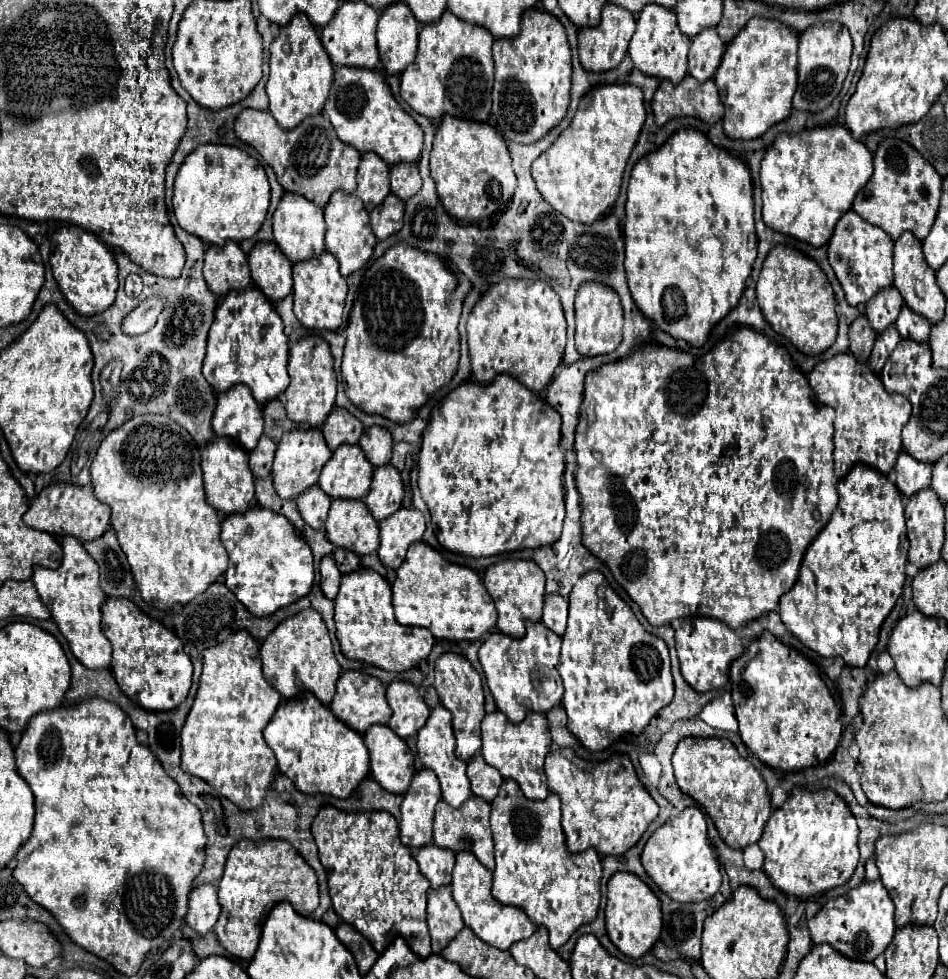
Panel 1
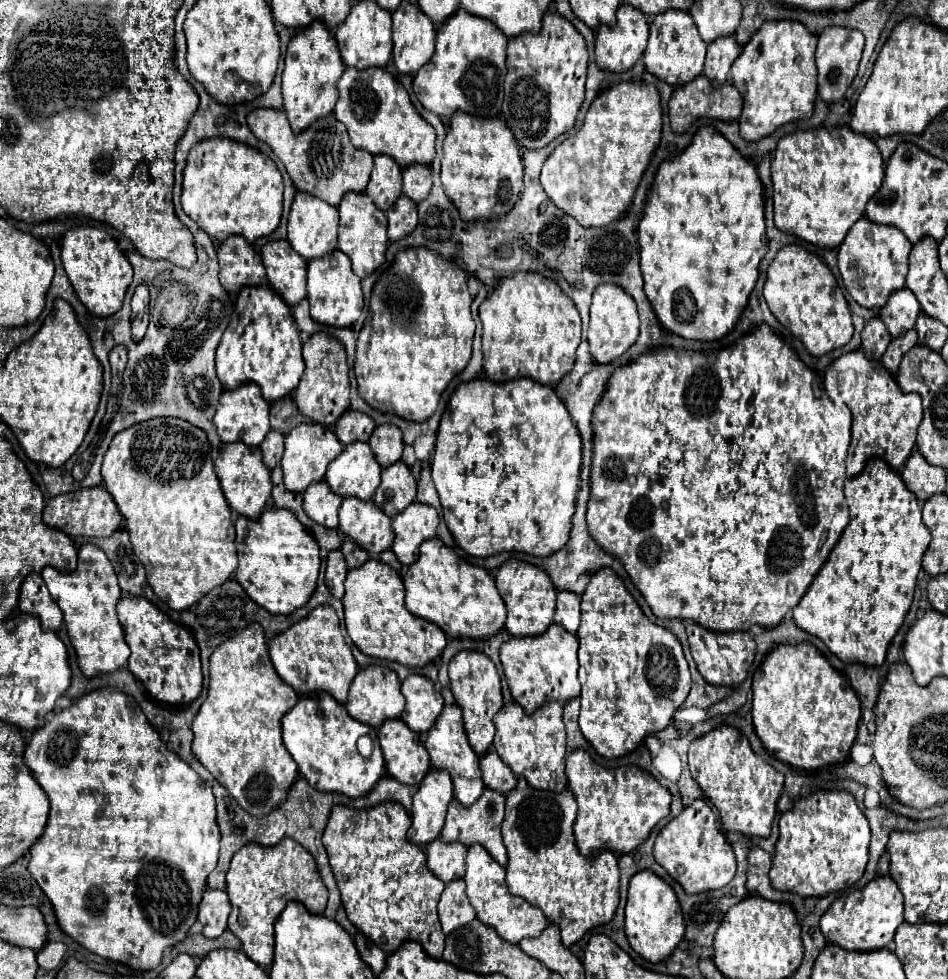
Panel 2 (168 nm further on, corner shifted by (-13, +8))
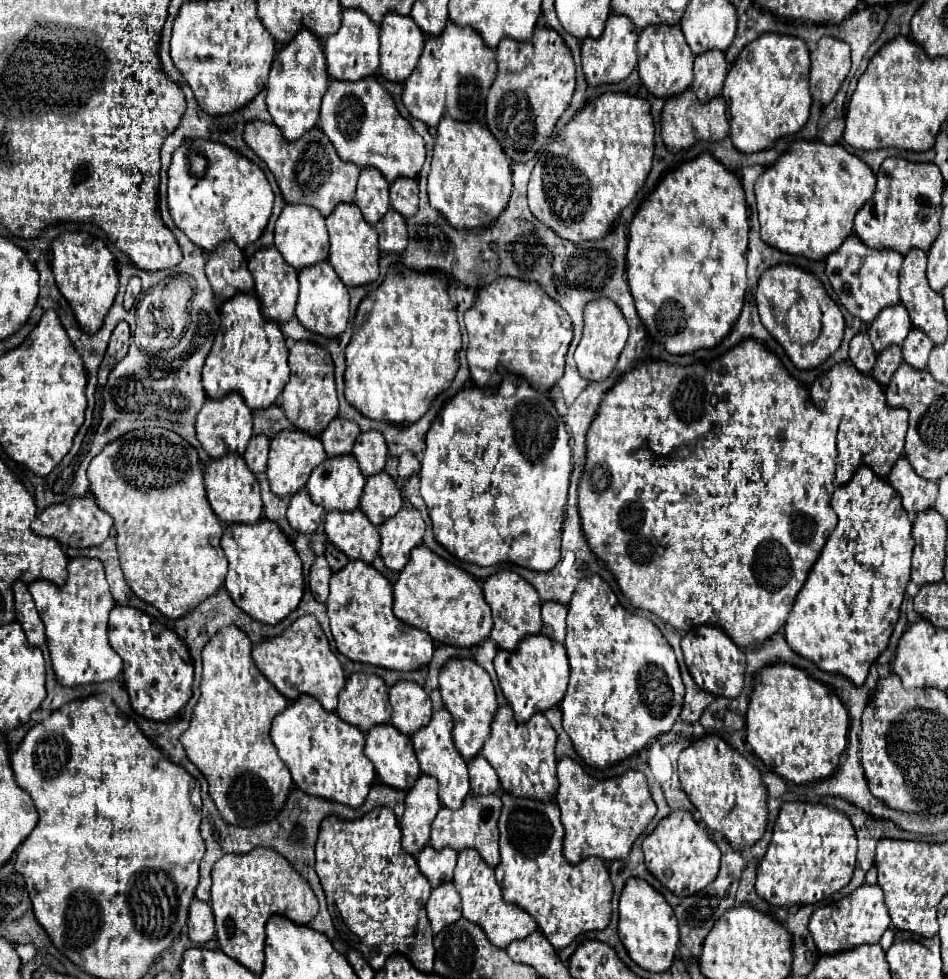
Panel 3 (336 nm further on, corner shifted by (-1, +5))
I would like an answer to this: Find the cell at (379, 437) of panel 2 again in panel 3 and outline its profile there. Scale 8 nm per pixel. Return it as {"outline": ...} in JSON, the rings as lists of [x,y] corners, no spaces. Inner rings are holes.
{"outline":[[[378,431],[360,433],[354,443],[352,455],[356,455],[358,465],[366,477],[376,475],[384,469],[386,459],[388,459],[386,439],[382,439],[382,433],[378,433]]]}

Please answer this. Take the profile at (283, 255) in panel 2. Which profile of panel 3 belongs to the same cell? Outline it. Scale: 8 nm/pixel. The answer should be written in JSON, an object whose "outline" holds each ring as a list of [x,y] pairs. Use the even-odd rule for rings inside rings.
{"outline":[[[266,247],[256,251],[254,257],[248,261],[248,269],[254,277],[256,295],[262,303],[262,313],[266,315],[266,319],[272,319],[276,323],[290,321],[294,317],[294,305],[298,299],[298,271],[282,259],[276,247]]]}

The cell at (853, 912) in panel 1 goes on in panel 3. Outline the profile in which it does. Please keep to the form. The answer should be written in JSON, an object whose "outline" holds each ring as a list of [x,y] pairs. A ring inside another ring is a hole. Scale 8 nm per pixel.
{"outline":[[[864,883],[848,897],[834,901],[826,907],[818,907],[810,917],[810,933],[814,937],[816,947],[820,953],[838,953],[846,951],[848,947],[858,947],[864,943],[878,943],[882,933],[890,927],[890,915],[884,903],[884,891],[878,885]]]}

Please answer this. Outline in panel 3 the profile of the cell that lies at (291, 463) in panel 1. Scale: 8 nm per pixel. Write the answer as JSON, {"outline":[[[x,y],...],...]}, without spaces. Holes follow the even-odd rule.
{"outline":[[[280,431],[272,443],[270,443],[270,457],[268,457],[268,481],[274,491],[274,495],[288,499],[296,491],[306,487],[306,481],[310,473],[326,459],[326,451],[322,447],[322,441],[316,435],[308,435],[304,431]]]}

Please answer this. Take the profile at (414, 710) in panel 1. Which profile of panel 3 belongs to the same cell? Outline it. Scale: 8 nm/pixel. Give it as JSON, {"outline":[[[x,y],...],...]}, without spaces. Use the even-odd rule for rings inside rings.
{"outline":[[[398,681],[394,687],[390,687],[390,705],[390,723],[404,735],[412,735],[414,731],[426,727],[426,723],[432,719],[430,697],[418,683]]]}

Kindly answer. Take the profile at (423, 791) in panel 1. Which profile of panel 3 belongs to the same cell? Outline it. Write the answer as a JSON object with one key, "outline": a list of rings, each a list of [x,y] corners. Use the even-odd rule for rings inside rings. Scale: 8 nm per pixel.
{"outline":[[[420,775],[418,783],[406,793],[406,811],[400,821],[402,847],[410,855],[418,855],[430,841],[430,825],[440,811],[438,781],[430,775]]]}

